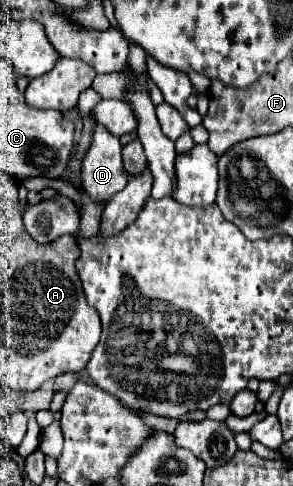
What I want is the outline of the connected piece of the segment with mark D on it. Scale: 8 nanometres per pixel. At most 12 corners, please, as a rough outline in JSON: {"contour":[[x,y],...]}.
{"contour":[[94,122],[82,188],[108,202],[128,184],[122,146]]}

